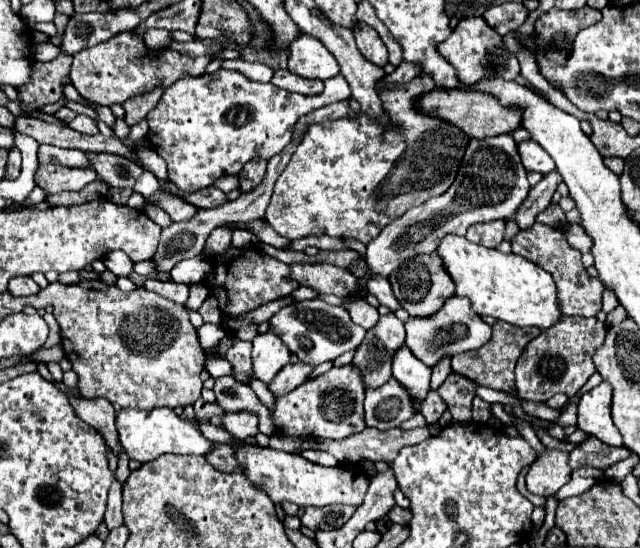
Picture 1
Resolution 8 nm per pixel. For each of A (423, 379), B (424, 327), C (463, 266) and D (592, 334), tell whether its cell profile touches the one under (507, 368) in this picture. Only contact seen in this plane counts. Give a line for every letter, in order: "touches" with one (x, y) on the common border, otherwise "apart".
A: apart
B: touches (478, 347)
C: touches (503, 321)
D: touches (516, 363)

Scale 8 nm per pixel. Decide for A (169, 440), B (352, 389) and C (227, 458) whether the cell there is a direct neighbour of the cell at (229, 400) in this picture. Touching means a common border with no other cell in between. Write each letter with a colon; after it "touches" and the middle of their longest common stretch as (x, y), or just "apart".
A: apart
B: touches (271, 420)
C: apart

